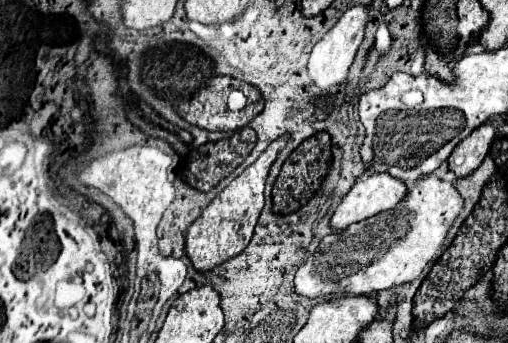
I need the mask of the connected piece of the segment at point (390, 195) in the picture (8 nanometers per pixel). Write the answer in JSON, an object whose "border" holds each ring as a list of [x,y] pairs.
{"border":[[[371,174],[367,180],[357,180],[349,194],[337,206],[331,228],[343,230],[353,222],[361,222],[379,212],[395,208],[407,196],[407,184],[391,174]]]}

